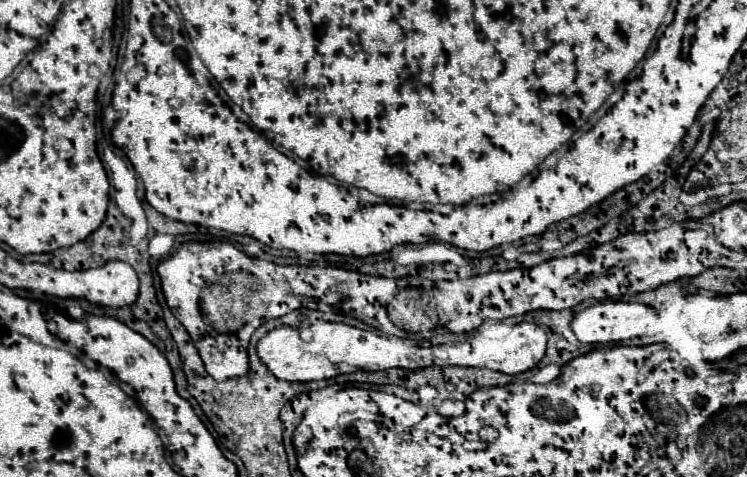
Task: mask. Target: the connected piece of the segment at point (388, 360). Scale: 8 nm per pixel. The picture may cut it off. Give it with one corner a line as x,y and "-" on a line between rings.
320,320
314,326
312,340
302,340
298,330
292,326
274,328
264,334
258,342
256,352
260,360
268,366
272,376
286,382
308,383
310,380
328,380
336,374
348,374
354,370
388,370
388,368
420,368
420,366
446,366
446,364
460,364
460,366
474,366
476,364
476,346
472,340
460,342
458,346
421,347
410,345
409,340
395,335
389,337
378,336
374,332
366,332
342,322
328,322

